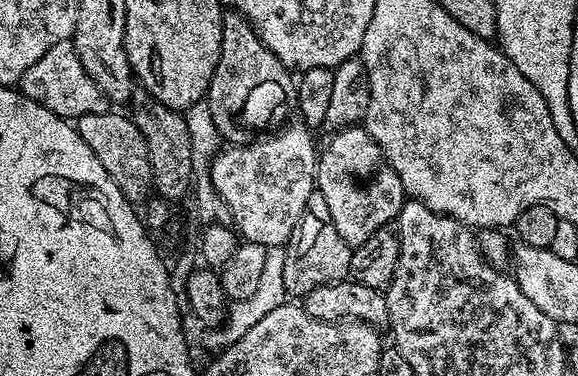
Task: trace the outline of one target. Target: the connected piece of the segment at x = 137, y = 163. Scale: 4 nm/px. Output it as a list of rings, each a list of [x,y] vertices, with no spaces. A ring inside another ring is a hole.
[[[116,111],[88,113],[76,118],[75,128],[83,143],[87,143],[91,151],[95,151],[95,159],[103,163],[107,175],[115,179],[119,191],[123,191],[130,203],[138,203],[137,201],[141,200],[144,202],[150,196],[148,193],[153,189],[151,155],[147,155],[147,139],[143,139],[139,127],[135,127],[132,116],[125,114],[124,117]]]

